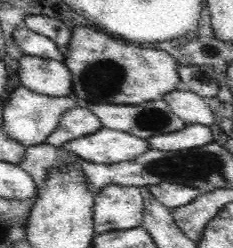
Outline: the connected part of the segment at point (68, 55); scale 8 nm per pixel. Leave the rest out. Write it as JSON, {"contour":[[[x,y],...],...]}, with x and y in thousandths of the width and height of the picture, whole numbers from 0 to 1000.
{"contour":[[[330,101],[309,113],[296,181],[275,198],[279,242],[309,298],[309,379],[356,431],[361,411],[468,419],[605,419],[691,403],[717,371],[760,363],[777,331],[764,254],[717,206],[597,194],[485,161],[399,113]]]}

